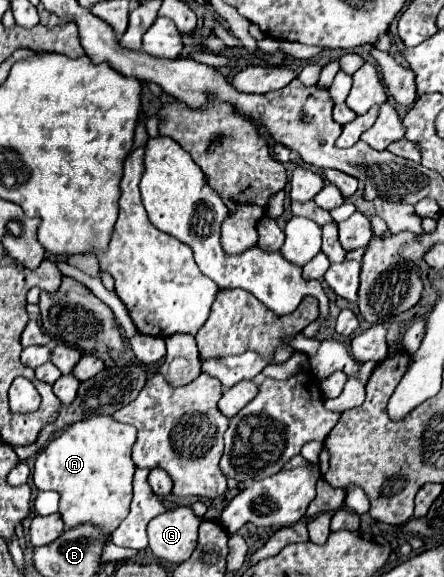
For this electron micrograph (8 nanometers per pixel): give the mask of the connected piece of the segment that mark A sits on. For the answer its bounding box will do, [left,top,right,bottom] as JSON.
[31,415,135,535]

